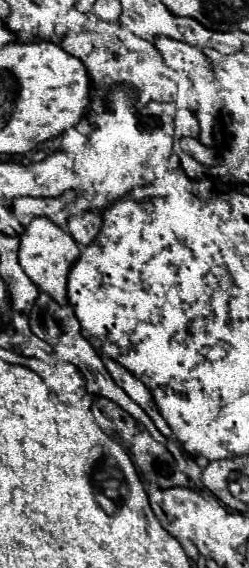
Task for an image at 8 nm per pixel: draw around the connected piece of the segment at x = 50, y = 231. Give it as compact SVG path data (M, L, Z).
M35 216L27 228L19 234L21 240L21 248L19 248L19 264L23 266L25 274L47 294L51 294L57 302L65 302L67 300L67 274L71 264L75 262L75 258L81 252L81 244L69 234L65 232L59 224L55 224L53 220L45 218L45 216Z

